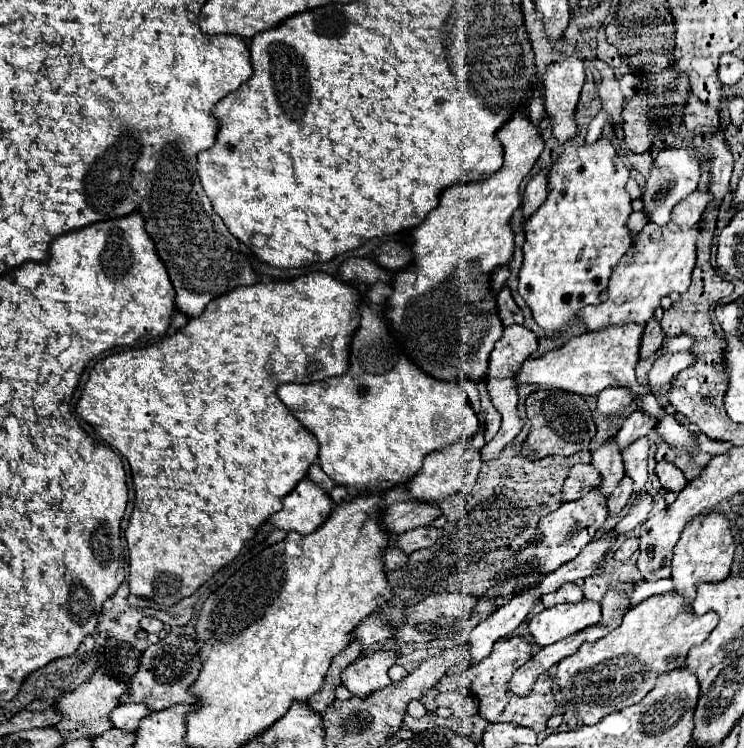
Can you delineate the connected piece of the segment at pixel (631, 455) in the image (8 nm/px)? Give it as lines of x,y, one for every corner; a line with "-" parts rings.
640,437
634,443
630,443
624,451
624,465
626,465
626,475
632,477
634,481
634,491
640,491
648,479
648,449
650,449
650,439

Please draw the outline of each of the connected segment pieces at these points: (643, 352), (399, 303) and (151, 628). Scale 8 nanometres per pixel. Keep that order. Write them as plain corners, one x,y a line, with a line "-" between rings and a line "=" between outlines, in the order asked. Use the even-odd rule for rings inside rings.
652,317
652,319
646,323
646,329
644,329
644,339
642,339
642,347
640,347
640,359
646,359
646,357
650,357
652,353
656,353
656,351
662,347
664,337
666,337
666,335
664,335
660,323
=
518,111
510,121
506,121
506,125
498,129
496,137
504,145
504,165
486,179
480,179
476,183
472,181
464,185
454,185
442,193
440,205
428,213
422,225
412,229
414,263
412,267
396,273
392,283
394,293
388,299
390,303
388,317
392,321
392,329
400,337
404,337
404,347
408,357
420,369
424,369
426,373
442,381
460,381
460,379
478,381
484,377
484,371
488,369
486,367
488,357
494,349
494,343
502,337
502,329
504,329
498,319
496,299
490,293
490,273
512,259
514,231
510,219
522,203
520,183
530,173
530,169
534,167
536,159
544,149
544,141
536,125
532,125
526,111
-
454,283
462,283
462,287
470,287
470,299
446,299
446,293
452,293
=
144,617
144,619
140,621
140,627
142,627
146,633
160,633
162,627
164,627
164,623
162,623
160,619
156,619
156,617

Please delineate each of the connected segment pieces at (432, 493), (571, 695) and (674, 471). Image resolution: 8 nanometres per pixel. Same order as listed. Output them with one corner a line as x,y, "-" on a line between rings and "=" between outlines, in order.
466,437
466,439
460,439
458,443
446,445
444,449
432,451
430,455
426,455
422,469
408,483
412,497
418,501
440,503
454,493
470,491
478,479
478,473
480,473
480,449
476,449
472,445
472,441
474,441
474,437
=
676,591
652,595
646,601
634,605
624,615
624,621
618,629
610,631
606,637
602,637
594,643
584,643
574,655
570,655
558,663
560,695
566,701
568,711
574,711
586,725
596,725
602,717
642,701
644,695
654,687
656,679
666,671
682,667
688,651
692,647
700,645
716,625
718,625
718,615
714,611
708,611
700,617
694,615
692,607
686,605
686,599
=
666,461
658,463
656,465
656,475
658,475
658,479
660,479
660,483
662,483
662,487
666,491
680,493
686,487
684,473
676,465
672,465
672,463
666,463

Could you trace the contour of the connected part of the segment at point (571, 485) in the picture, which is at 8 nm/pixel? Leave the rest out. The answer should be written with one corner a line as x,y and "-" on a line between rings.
580,463
570,469
568,479
564,481
564,501
576,501
584,493
600,485
600,471
592,463

